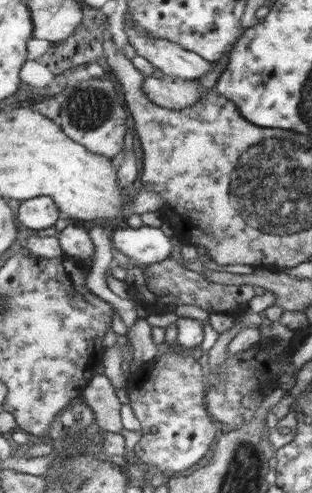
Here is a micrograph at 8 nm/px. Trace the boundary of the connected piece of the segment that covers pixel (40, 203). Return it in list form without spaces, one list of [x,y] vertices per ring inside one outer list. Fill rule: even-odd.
[[[40,196],[31,200],[23,200],[18,208],[21,223],[33,230],[48,229],[52,227],[62,211],[50,196]]]

